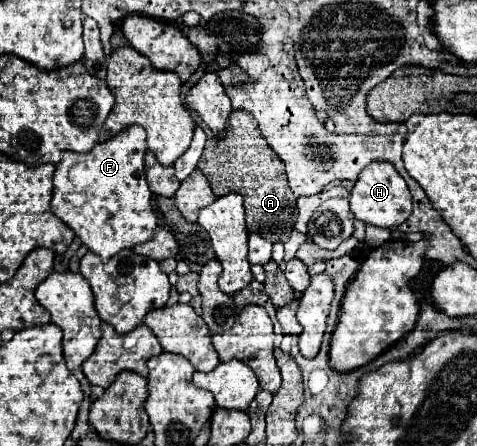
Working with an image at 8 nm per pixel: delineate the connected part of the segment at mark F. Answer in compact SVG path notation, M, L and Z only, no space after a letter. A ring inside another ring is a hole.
M132 125L108 141L96 143L88 153L64 151L62 161L56 165L50 209L104 261L122 249L148 241L158 225L158 217L152 209L152 193L144 179L144 153L146 131L140 125ZM66 193L84 193L86 203L74 207L64 199Z

